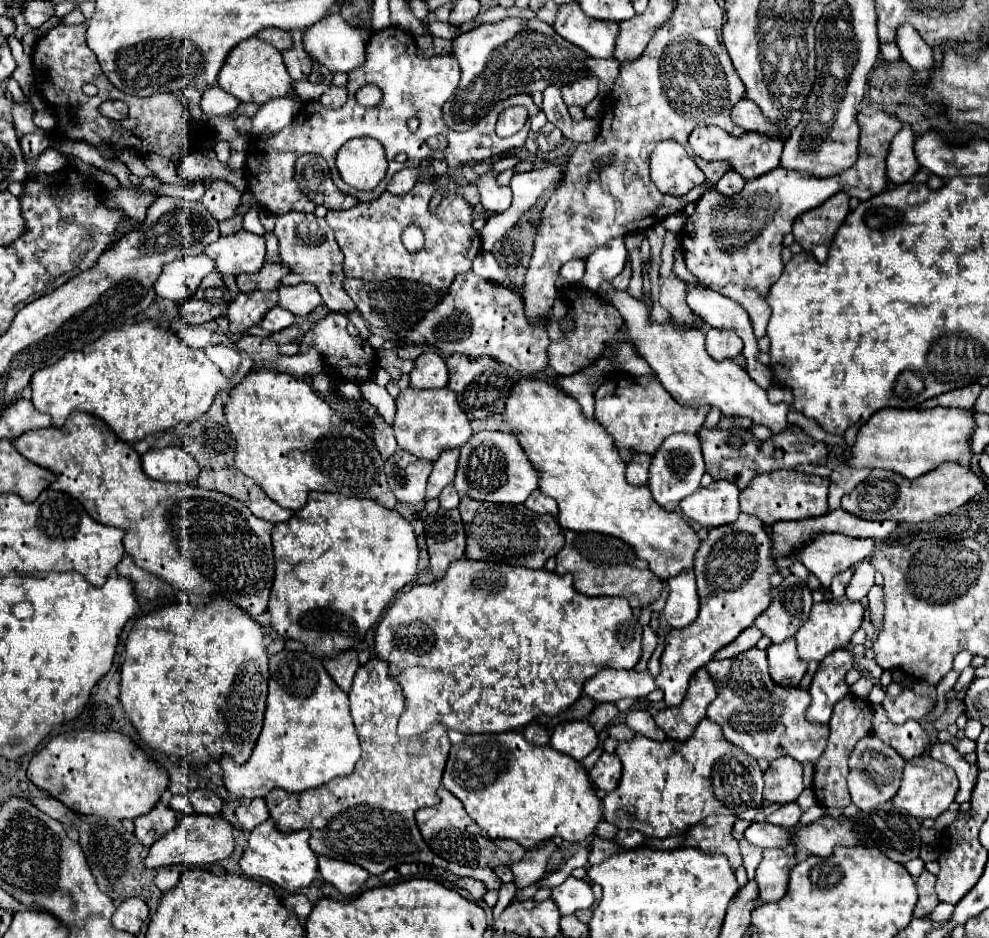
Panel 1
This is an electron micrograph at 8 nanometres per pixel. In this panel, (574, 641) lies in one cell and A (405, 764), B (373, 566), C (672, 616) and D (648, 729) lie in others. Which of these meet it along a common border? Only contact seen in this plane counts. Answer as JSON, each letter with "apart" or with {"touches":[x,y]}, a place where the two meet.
{"A":{"touches":[404,705]},"B":{"touches":[387,606]},"C":"apart","D":"apart"}

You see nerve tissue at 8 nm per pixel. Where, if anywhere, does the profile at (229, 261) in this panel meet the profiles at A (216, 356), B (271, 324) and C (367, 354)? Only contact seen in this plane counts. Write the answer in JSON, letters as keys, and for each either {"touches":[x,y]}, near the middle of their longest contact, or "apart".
{"A":"apart","B":"apart","C":"apart"}

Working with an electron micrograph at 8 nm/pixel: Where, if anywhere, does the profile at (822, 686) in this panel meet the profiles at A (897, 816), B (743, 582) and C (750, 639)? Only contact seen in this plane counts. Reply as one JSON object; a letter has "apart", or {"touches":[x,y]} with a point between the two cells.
{"A":"apart","B":"apart","C":"apart"}

